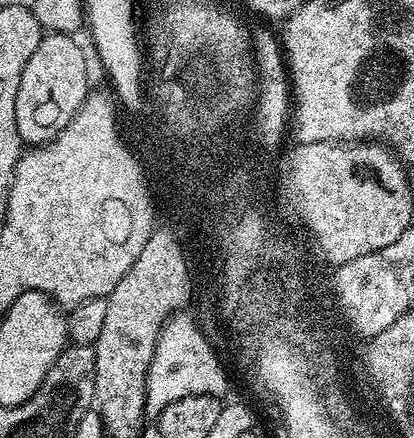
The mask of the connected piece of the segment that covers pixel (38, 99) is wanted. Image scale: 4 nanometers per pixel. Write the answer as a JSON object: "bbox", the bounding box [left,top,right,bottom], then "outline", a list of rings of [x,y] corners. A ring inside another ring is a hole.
{"bbox":[17,32,87,147],"outline":[[[48,32],[37,43],[37,51],[33,51],[29,63],[25,63],[25,71],[21,71],[21,87],[17,87],[17,131],[24,146],[34,147],[52,141],[77,115],[87,98],[87,57],[75,40],[65,33]]]}

